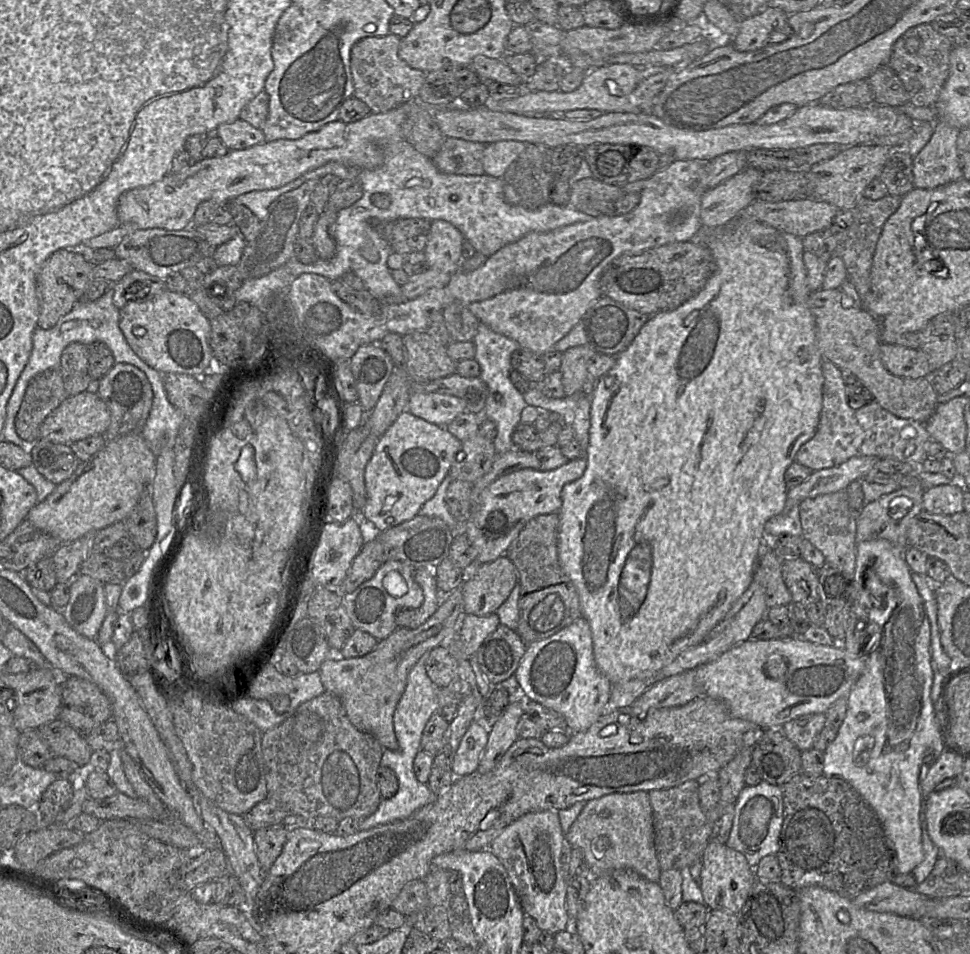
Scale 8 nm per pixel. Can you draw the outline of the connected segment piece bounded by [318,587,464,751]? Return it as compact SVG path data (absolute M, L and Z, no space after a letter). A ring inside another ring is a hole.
M461 587L456 588L450 594L443 597L437 610L419 627L415 629L397 627L388 637L379 640L376 647L365 656L349 659L331 656L323 661L318 670L325 691L340 699L350 722L358 730L372 735L383 749L398 750L393 716L396 706L405 691L409 671L425 653L439 645L446 645L448 640L457 635L458 625L464 615Z

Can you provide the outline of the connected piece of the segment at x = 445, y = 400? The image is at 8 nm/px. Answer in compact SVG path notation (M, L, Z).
M411 393L406 409L429 423L445 427L466 411L466 403L463 399L448 394Z

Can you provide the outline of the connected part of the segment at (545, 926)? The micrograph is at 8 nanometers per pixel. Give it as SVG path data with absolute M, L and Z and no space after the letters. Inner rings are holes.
M557 811L527 813L492 841L489 850L505 867L525 915L531 916L541 931L552 935L566 930L571 920L566 910L566 882L562 866L565 834Z

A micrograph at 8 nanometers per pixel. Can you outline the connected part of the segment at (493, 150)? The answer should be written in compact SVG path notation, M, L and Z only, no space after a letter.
M513 140L487 144L482 157L485 174L502 179L510 164L526 148L526 144L529 143Z

